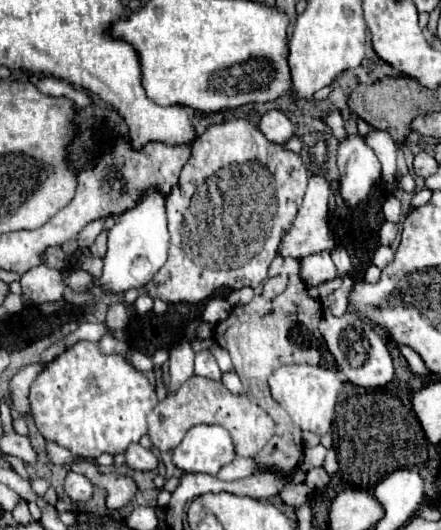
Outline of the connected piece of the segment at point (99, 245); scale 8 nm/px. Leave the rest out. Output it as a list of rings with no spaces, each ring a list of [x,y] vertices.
[[[102,232],[96,240],[94,240],[94,244],[90,246],[90,254],[92,256],[96,256],[96,258],[102,258],[104,254],[106,254],[106,232]]]

